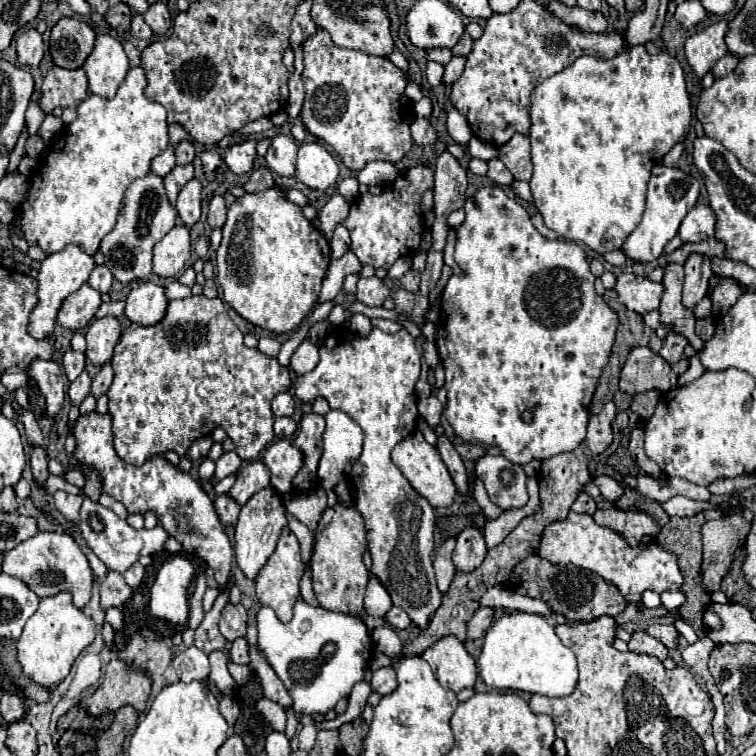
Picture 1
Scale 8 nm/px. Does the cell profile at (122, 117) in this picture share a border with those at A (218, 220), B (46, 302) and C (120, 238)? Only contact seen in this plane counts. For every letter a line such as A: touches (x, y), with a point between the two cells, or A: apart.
A: apart
B: touches (67, 246)
C: touches (120, 206)

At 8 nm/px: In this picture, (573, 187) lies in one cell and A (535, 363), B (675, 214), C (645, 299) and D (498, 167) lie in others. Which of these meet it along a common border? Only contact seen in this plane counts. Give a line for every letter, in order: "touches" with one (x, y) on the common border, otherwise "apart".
A: touches (569, 240)
B: touches (644, 205)
C: apart
D: apart

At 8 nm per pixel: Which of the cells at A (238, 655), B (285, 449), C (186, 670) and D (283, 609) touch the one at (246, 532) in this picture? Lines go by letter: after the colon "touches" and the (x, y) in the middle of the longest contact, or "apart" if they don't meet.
A: apart
B: touches (276, 490)
C: apart
D: touches (271, 553)

